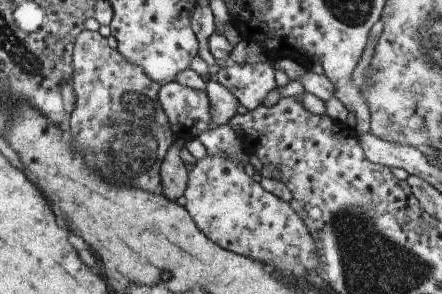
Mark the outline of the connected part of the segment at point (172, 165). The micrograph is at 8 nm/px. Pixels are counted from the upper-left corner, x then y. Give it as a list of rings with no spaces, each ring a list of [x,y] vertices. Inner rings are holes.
[[[176,138],[165,156],[162,172],[162,192],[170,200],[178,200],[187,187],[189,173],[180,157],[180,150],[186,146],[187,138]]]

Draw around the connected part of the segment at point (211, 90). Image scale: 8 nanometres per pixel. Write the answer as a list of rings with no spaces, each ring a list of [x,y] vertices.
[[[207,78],[206,83],[210,103],[208,130],[228,125],[230,119],[237,113],[239,100],[215,78]]]

